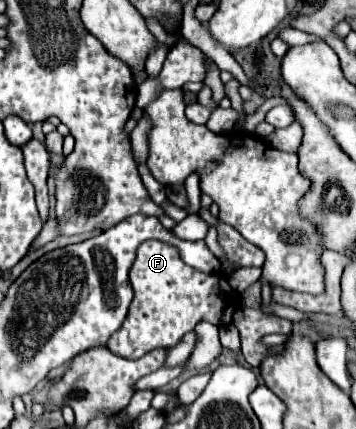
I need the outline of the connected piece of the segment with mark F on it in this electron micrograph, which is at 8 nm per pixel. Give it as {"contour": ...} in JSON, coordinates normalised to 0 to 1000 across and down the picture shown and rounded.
{"contour":[[[410,559],[393,569],[388,587],[382,587],[382,606],[365,625],[365,662],[376,671],[376,699],[365,709],[365,727],[343,755],[337,769],[326,769],[298,811],[315,816],[315,825],[348,830],[360,839],[382,839],[399,834],[410,821],[433,816],[433,811],[483,811],[500,802],[500,793],[522,779],[539,774],[545,760],[567,746],[596,751],[596,755],[640,755],[652,751],[657,727],[674,718],[674,690],[652,676],[652,667],[640,662],[640,648],[629,648],[624,639],[612,643],[601,639],[573,639],[528,615],[511,611],[500,578],[489,578],[472,564],[449,564],[449,559]]]}

